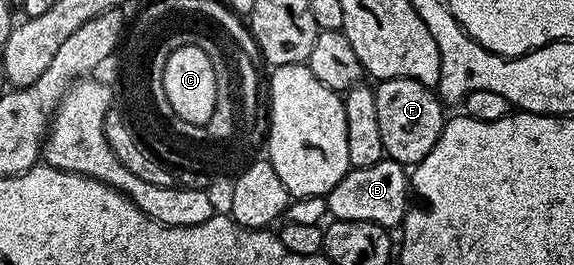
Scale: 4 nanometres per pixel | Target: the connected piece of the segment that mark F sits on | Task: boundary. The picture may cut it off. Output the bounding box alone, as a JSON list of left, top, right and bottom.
[373,79,447,167]

